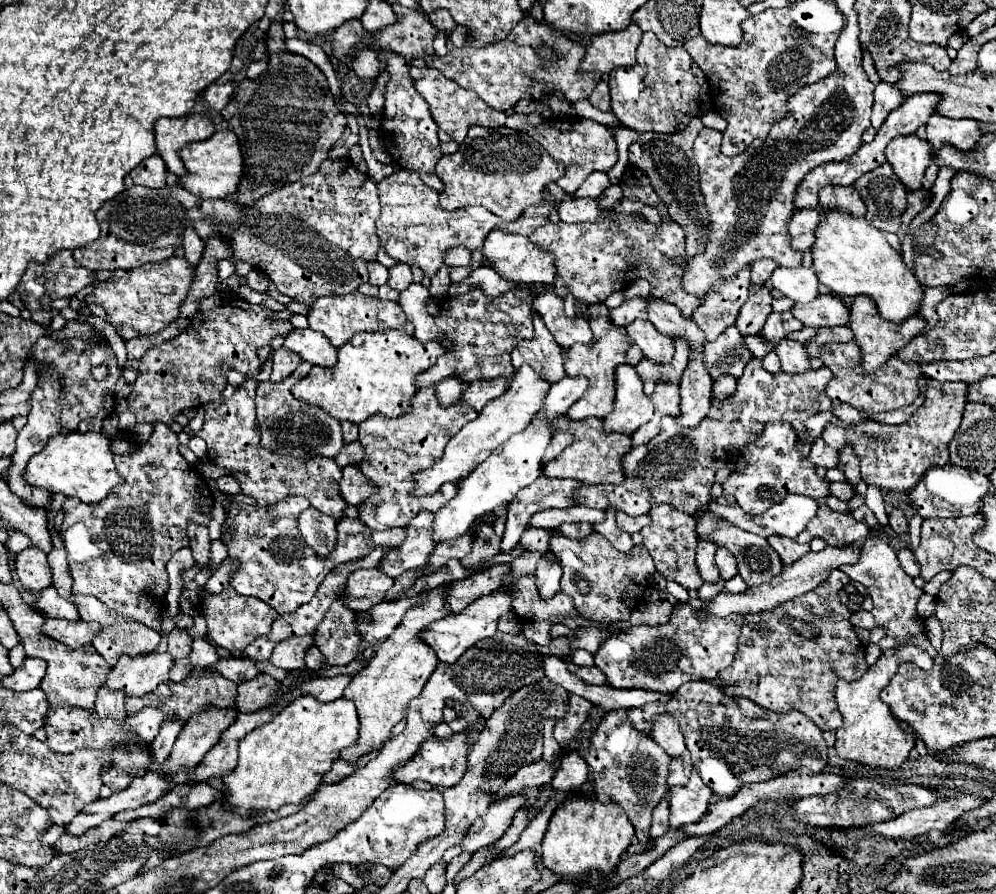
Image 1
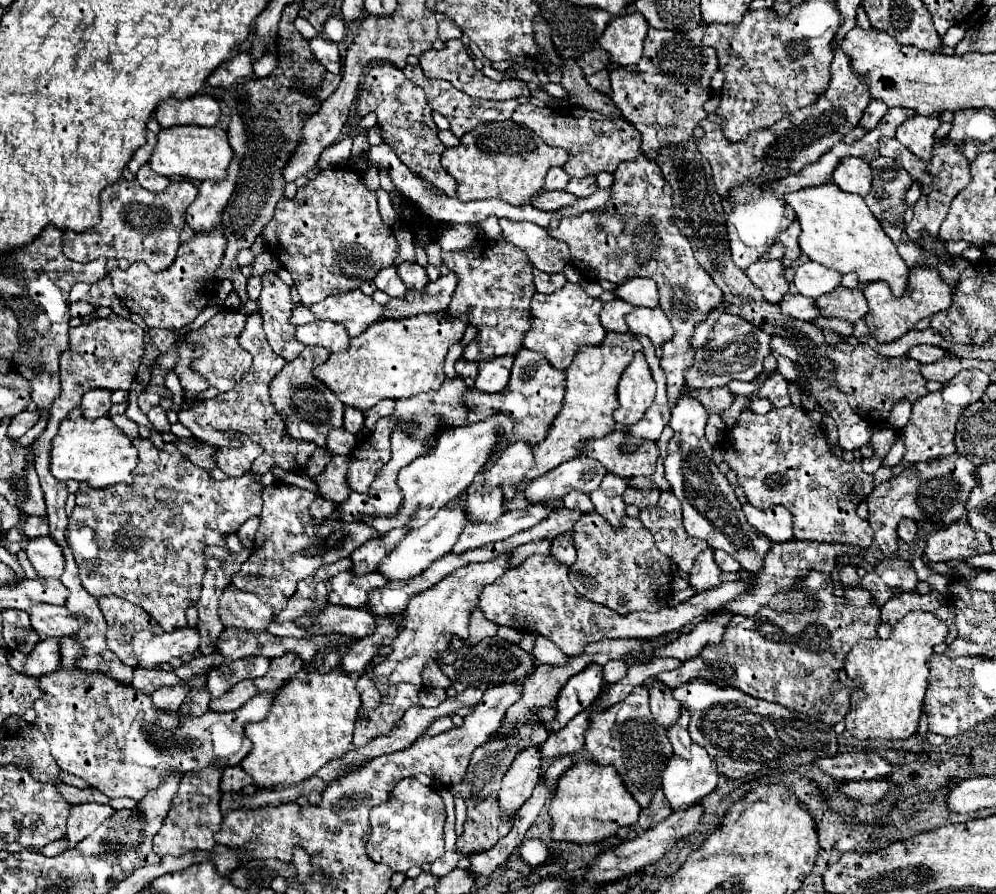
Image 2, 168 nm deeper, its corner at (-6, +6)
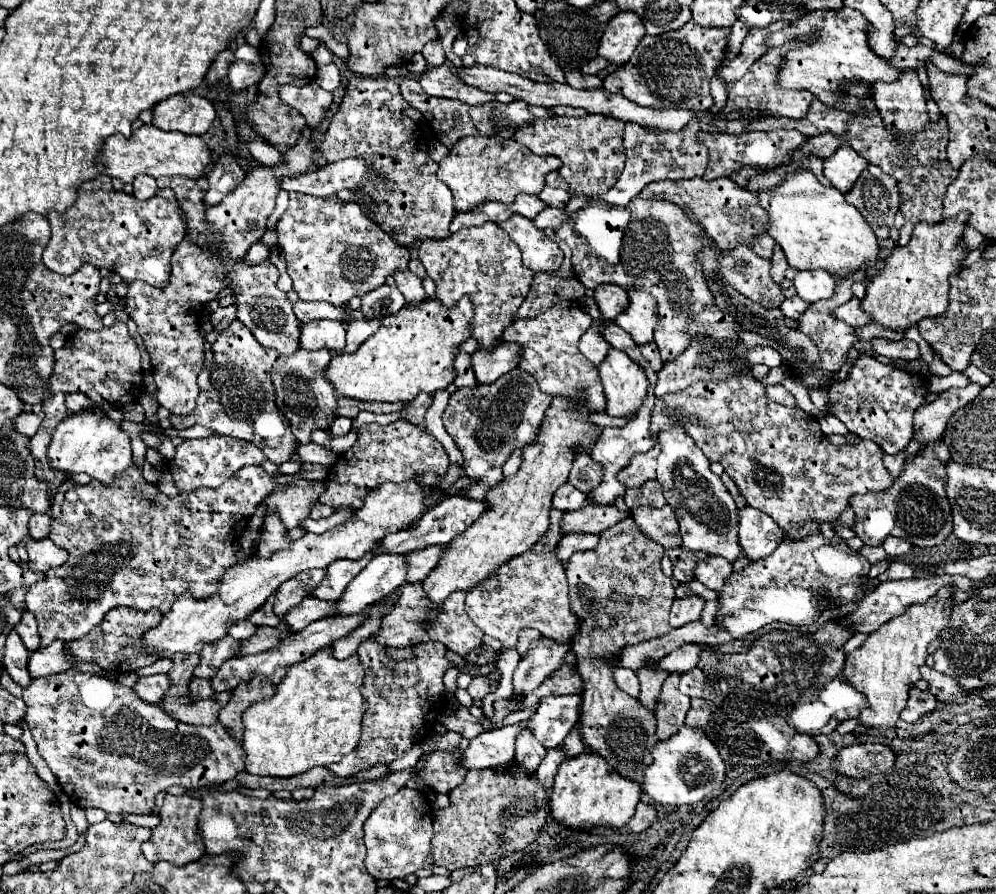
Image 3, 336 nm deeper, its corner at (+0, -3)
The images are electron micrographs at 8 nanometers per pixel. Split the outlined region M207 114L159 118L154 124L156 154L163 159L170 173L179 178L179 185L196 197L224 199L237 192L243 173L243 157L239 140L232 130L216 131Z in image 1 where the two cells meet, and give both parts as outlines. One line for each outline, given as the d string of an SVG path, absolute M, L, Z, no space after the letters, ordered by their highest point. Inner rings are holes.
M187 114L183 117L159 118L154 124L156 154L163 159L166 168L177 178L186 172L178 151L188 143L209 139L214 123L207 114Z
M232 130L216 131L204 141L188 143L178 151L186 172L179 177L179 185L196 197L204 199L224 199L237 192L243 173L243 157L239 140Z

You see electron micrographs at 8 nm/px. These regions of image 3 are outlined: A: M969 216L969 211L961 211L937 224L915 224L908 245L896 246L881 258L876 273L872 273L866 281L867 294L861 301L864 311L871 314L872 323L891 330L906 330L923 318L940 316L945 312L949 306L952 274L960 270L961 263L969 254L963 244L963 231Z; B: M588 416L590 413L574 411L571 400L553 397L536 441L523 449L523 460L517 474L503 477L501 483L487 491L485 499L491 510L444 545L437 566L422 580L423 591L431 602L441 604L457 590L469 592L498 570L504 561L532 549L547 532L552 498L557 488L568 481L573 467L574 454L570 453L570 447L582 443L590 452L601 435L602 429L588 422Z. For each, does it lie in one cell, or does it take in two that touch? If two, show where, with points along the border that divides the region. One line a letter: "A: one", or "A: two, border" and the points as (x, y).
A: one
B: one

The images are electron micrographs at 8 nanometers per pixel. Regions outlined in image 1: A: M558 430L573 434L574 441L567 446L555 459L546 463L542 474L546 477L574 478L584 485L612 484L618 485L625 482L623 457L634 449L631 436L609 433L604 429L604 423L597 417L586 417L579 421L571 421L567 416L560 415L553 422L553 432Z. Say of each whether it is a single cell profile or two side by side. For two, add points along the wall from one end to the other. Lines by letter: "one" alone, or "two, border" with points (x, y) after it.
A: one

